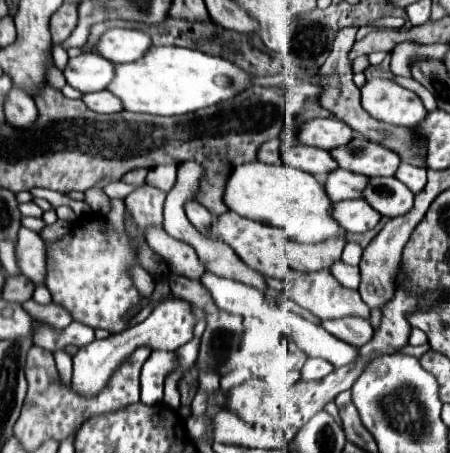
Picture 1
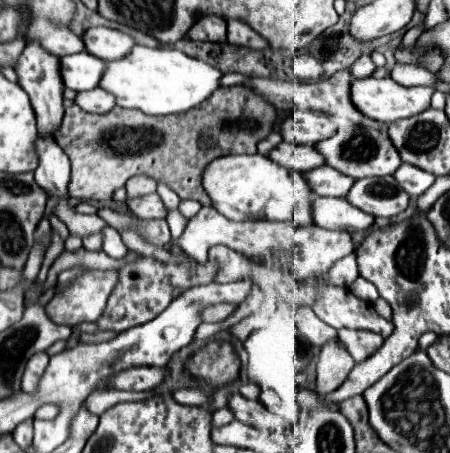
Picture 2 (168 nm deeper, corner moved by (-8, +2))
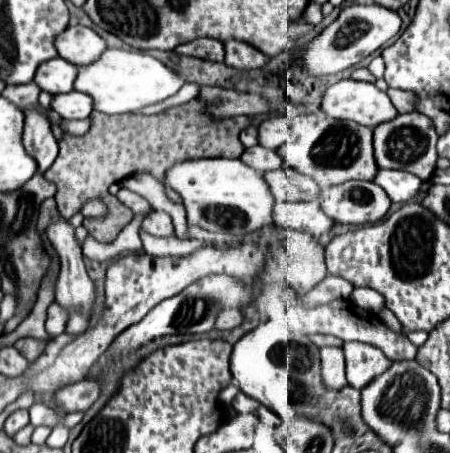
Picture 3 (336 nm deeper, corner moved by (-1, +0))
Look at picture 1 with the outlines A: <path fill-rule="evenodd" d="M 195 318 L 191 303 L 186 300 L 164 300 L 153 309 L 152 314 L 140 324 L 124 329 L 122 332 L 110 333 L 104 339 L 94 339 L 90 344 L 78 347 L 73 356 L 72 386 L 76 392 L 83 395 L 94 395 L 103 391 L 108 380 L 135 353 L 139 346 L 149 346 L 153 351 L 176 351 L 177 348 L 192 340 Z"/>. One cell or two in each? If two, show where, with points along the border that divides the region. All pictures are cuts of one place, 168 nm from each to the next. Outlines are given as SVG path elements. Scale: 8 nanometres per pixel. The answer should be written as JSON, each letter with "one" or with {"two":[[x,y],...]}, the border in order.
{"A":"one"}

